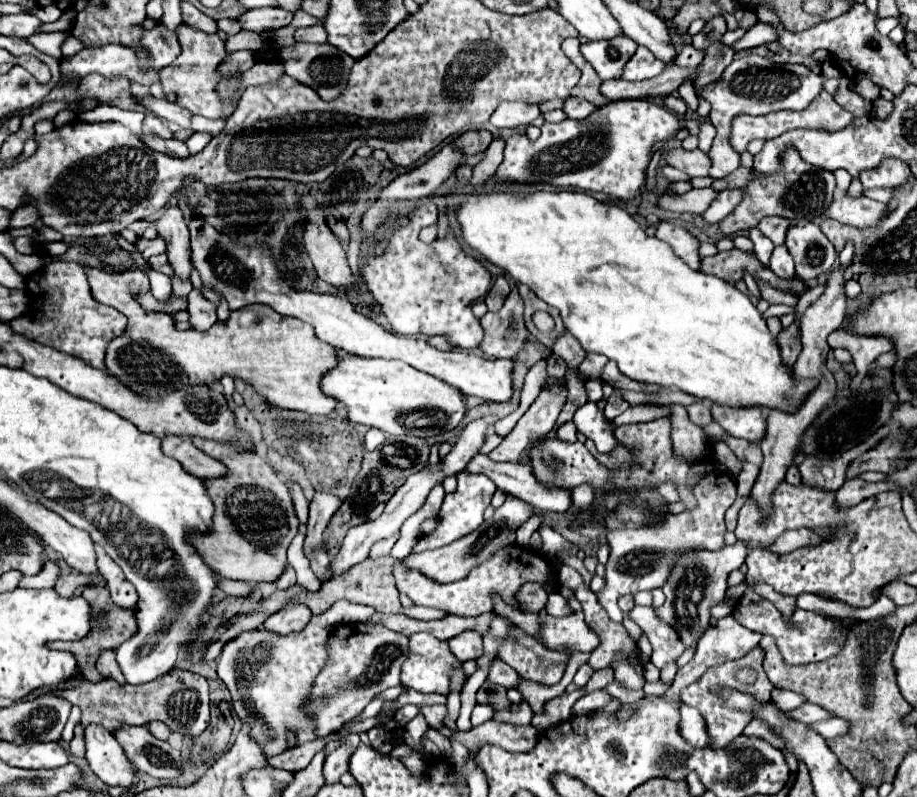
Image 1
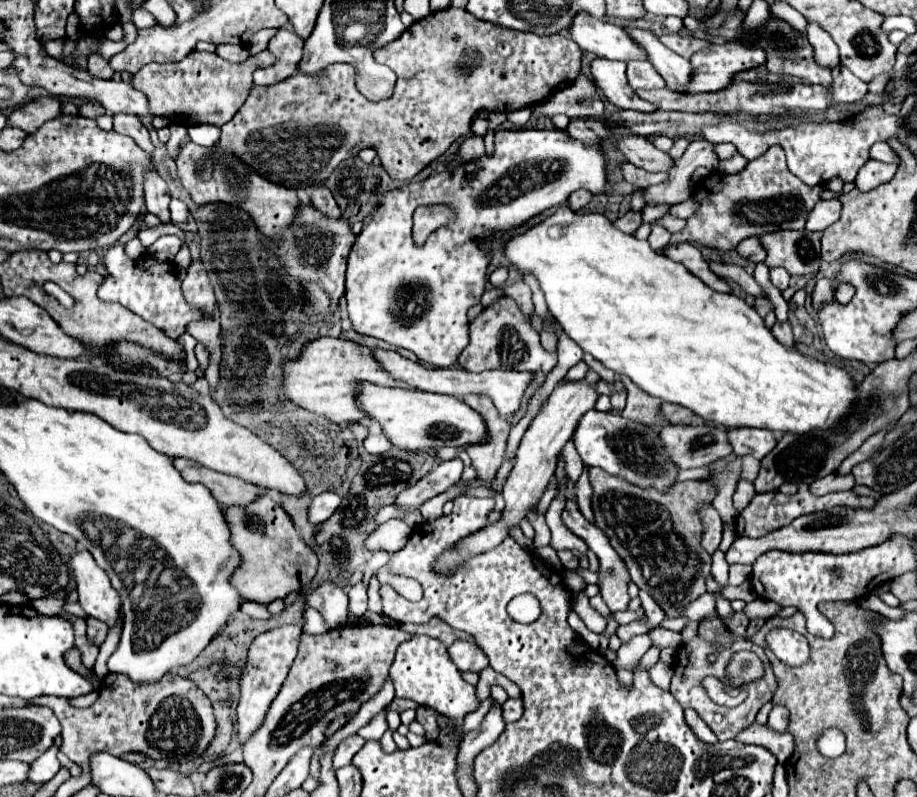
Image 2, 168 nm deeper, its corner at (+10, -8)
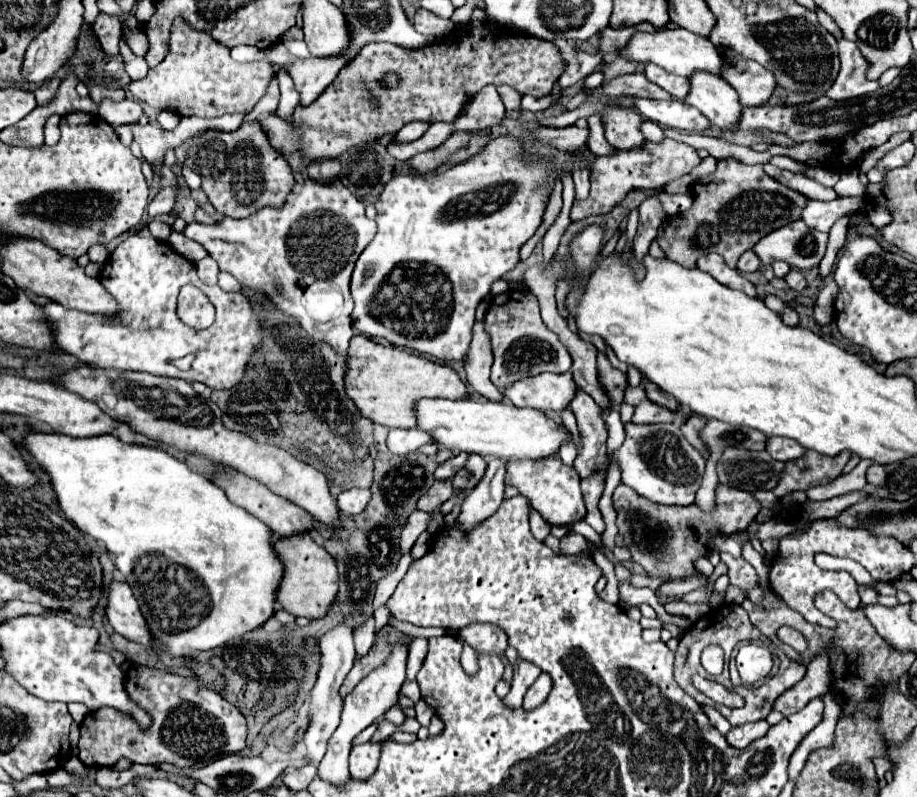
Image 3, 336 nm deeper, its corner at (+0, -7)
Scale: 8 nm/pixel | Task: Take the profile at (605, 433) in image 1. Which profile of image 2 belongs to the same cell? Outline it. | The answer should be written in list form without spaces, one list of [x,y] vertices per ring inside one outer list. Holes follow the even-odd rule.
[[[589,410],[585,418],[581,418],[573,442],[587,466],[597,466],[607,474],[625,478],[627,482],[639,488],[655,488],[657,492],[667,492],[675,482],[679,468],[673,464],[669,454],[665,452],[665,444],[659,438],[659,452],[657,452],[657,436],[663,430],[663,424],[645,426],[633,420],[627,420],[619,414],[605,414],[599,410]]]

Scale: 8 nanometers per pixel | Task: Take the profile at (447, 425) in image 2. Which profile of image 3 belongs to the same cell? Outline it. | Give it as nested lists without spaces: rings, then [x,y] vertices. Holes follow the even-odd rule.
[[[419,399],[415,403],[417,429],[431,433],[433,441],[451,451],[477,453],[499,459],[541,459],[559,451],[569,433],[545,413],[535,409],[517,409],[509,403],[493,403],[481,399]]]

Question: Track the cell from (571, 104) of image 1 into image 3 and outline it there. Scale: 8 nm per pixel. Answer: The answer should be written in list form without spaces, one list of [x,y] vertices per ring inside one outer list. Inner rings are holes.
[[[587,99],[578,108],[567,110],[557,117],[543,119],[539,124],[544,127],[567,127],[574,125],[577,119],[587,118],[593,113],[601,113],[601,121],[605,123],[605,137],[615,149],[631,151],[647,143],[639,127],[639,113],[595,100]]]

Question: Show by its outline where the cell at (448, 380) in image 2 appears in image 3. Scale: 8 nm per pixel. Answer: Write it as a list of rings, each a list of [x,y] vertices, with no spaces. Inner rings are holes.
[[[571,371],[555,375],[541,373],[535,377],[525,377],[515,381],[515,385],[505,389],[505,397],[515,407],[531,407],[539,411],[563,411],[575,395],[575,381]]]

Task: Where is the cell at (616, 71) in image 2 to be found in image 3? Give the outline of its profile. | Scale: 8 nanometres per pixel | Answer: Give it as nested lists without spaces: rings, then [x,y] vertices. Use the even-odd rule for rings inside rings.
[[[635,97],[633,107],[643,119],[657,121],[659,125],[665,127],[687,129],[687,131],[703,131],[711,127],[707,117],[699,113],[695,107],[687,105],[685,101],[653,101]]]

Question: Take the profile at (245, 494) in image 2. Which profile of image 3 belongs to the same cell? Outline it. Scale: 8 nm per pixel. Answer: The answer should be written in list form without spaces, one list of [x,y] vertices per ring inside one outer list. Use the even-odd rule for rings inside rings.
[[[215,467],[215,473],[211,475],[211,481],[215,485],[219,485],[235,505],[247,509],[253,517],[257,517],[259,521],[269,525],[271,531],[279,533],[281,537],[289,537],[289,535],[295,535],[295,533],[301,533],[301,531],[309,531],[309,527],[311,527],[311,521],[303,523],[303,509],[295,507],[291,501],[275,495],[265,485],[261,485],[259,481],[255,481],[255,479],[251,479],[251,477],[247,477],[239,471],[225,469],[225,467]]]

